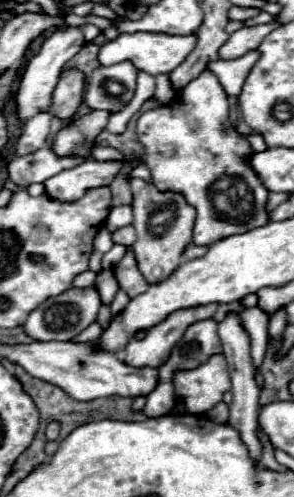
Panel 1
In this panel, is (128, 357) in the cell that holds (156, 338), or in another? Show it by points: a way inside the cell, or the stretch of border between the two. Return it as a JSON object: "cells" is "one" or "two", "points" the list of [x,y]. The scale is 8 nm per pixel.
{"cells":"one","points":[[142,350]]}

